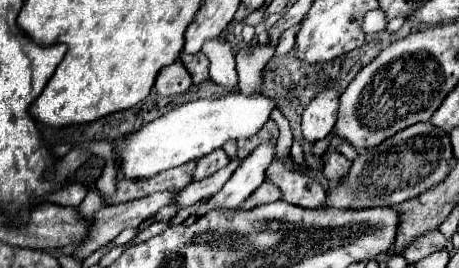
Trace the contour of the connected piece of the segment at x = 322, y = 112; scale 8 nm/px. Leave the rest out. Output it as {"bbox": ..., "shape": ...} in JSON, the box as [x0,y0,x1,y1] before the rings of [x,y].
{"bbox":[303,88,339,142],"shape":[[[325,88],[317,94],[303,110],[303,136],[309,142],[323,140],[335,126],[339,112],[339,92],[335,88]]]}

